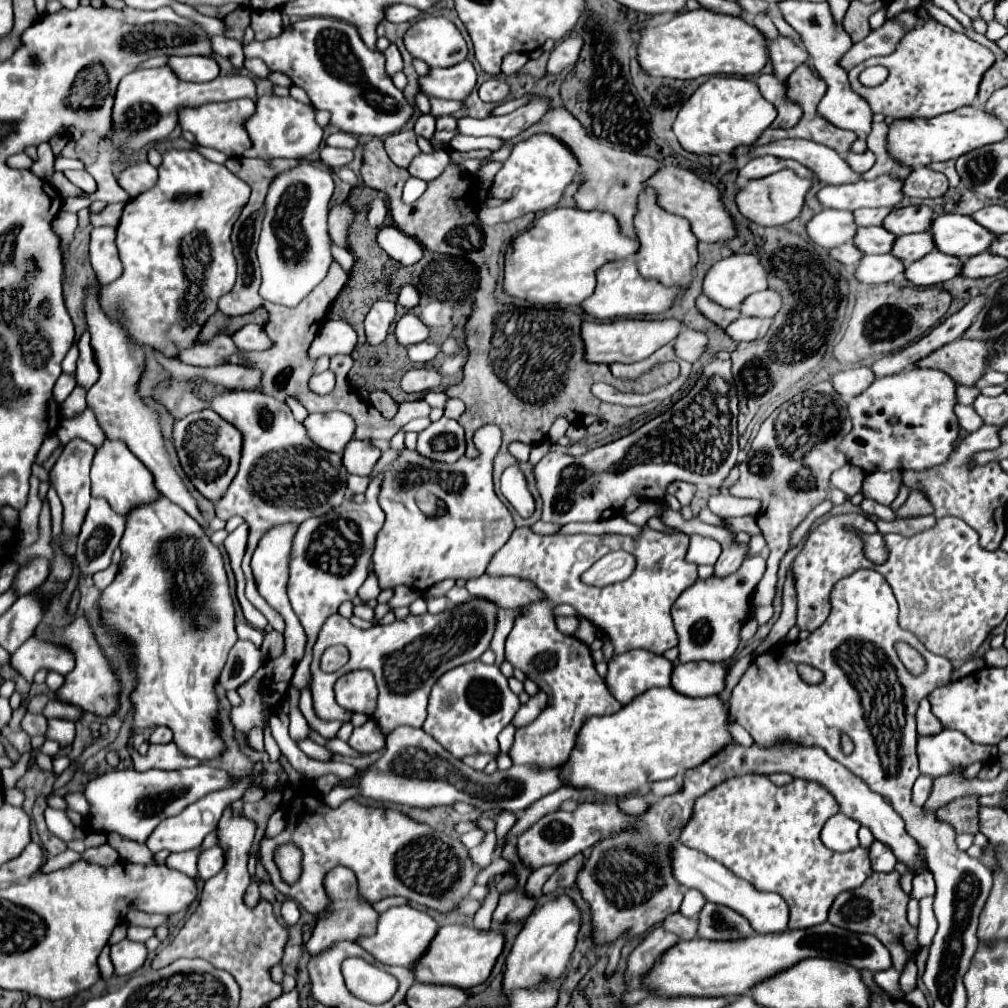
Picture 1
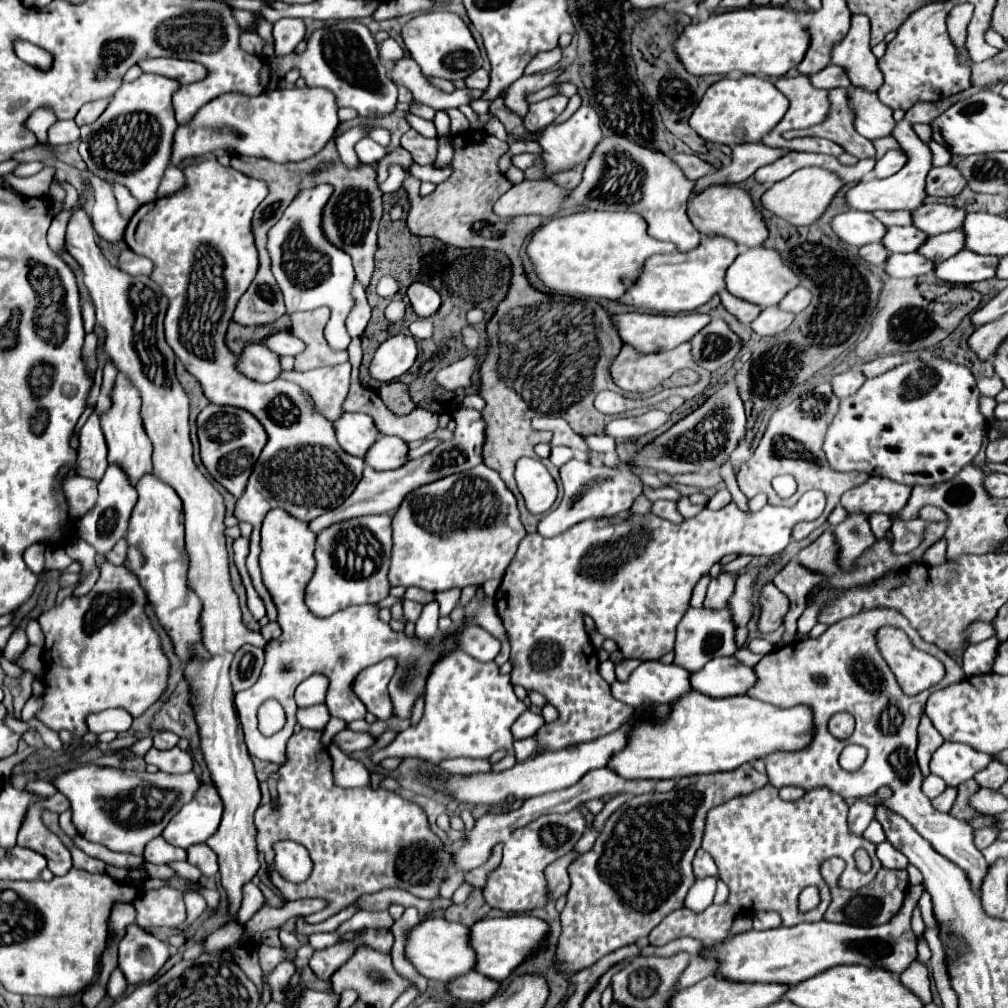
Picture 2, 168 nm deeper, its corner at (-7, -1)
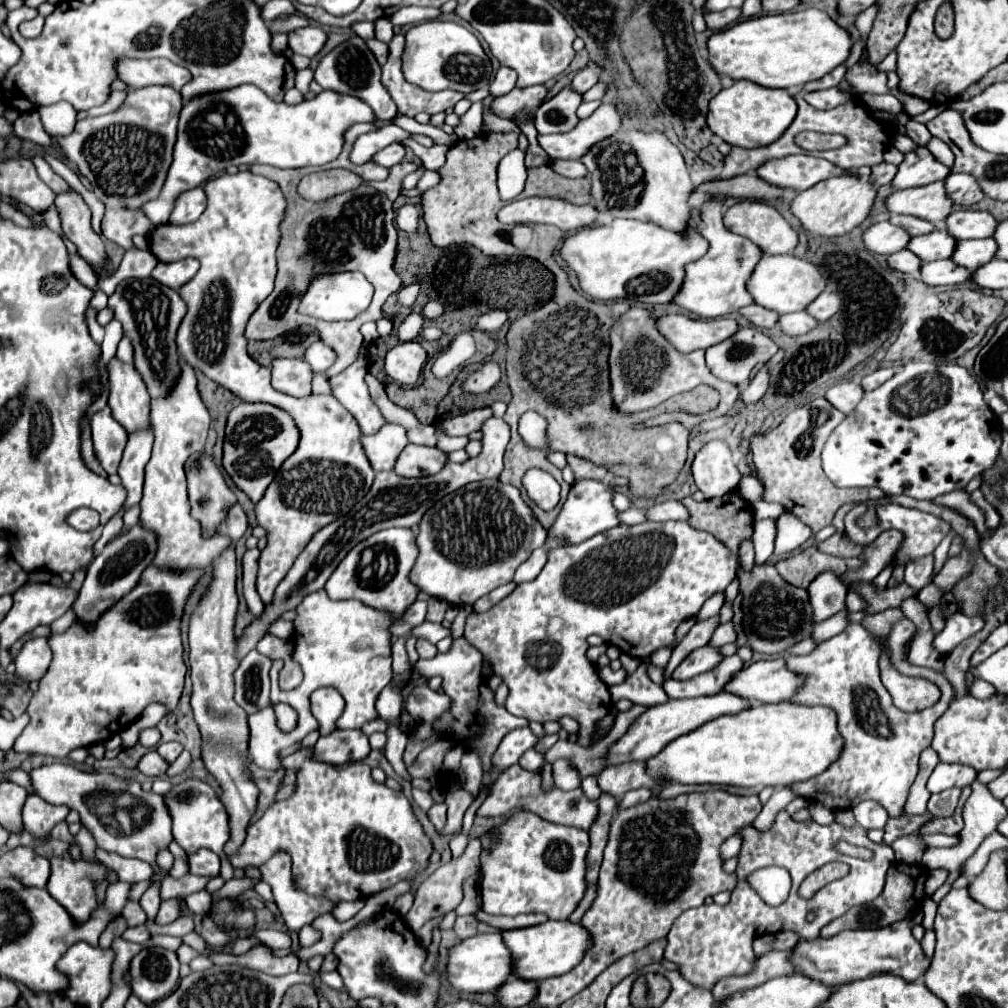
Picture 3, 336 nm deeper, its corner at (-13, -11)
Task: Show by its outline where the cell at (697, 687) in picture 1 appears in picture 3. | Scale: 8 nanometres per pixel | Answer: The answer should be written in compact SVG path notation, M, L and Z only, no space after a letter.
M777 657L741 669L725 685L725 691L745 699L755 699L755 703L783 703L789 701L803 683L805 675L795 675L789 671L785 659Z

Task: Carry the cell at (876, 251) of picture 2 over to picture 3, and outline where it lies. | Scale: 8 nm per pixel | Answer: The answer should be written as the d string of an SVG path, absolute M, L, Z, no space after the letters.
M905 249L905 251L899 251L899 253L889 255L889 267L897 269L897 271L917 275L919 273L919 265L923 265L923 261L913 251L907 251Z

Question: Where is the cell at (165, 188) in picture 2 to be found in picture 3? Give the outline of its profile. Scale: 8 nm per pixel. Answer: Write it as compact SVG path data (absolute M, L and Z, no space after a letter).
M197 187L197 189L191 189L187 193L181 193L179 199L175 201L175 209L171 213L169 223L171 225L193 223L193 221L197 221L201 217L205 207L207 207L207 197L205 197L203 187Z

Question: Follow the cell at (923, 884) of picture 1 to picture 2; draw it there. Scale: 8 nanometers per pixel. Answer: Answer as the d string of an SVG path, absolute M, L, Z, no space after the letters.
M925 885L909 887L903 909L889 925L857 927L845 923L799 923L793 927L777 927L769 931L745 931L741 935L727 937L725 941L707 945L703 957L717 961L717 975L729 977L729 981L759 981L797 985L829 967L857 963L865 967L885 969L889 973L903 973L917 957L917 937L911 931L911 911L923 895Z

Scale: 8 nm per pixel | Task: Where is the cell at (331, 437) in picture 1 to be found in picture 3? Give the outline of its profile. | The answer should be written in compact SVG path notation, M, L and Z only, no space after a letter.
M387 423L375 435L361 437L361 445L375 471L391 471L395 467L395 459L399 457L403 447L407 447L407 443L407 431L395 423Z

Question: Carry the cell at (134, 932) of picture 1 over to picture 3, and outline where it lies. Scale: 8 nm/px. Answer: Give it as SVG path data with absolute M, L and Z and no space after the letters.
M207 889L203 891L197 891L197 893L191 893L185 897L189 909L196 914L209 913L209 907L211 907L211 893Z

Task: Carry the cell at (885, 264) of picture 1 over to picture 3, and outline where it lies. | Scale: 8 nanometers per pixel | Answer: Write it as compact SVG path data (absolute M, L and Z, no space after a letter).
M931 261L923 263L919 279L927 285L941 285L941 287L953 287L967 283L971 279L973 271L967 267L959 267L955 261Z

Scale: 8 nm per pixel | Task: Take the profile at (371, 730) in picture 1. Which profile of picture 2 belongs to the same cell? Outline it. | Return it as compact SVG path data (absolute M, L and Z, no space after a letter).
M343 729L341 733L337 733L333 737L333 743L339 745L345 753L353 753L353 751L365 751L369 747L373 747L377 741L375 735L371 733L355 733L349 729Z

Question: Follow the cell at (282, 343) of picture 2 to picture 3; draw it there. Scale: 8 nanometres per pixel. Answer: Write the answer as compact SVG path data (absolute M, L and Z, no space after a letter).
M317 341L305 351L305 361L313 367L315 373L325 373L335 363L335 351L327 347L325 343Z

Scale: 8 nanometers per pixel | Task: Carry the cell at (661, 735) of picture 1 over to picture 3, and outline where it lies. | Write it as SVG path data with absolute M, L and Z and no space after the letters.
M777 703L755 705L737 715L727 715L705 723L703 727L681 735L671 741L659 755L647 761L647 771L655 779L669 779L679 783L709 783L709 785L735 785L735 787L787 787L807 781L823 773L843 749L843 737L837 731L837 715L831 707Z

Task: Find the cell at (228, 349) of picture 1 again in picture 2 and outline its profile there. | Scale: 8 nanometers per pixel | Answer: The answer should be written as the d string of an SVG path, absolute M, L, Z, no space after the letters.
M245 345L245 349L237 355L237 371L241 371L245 377L265 383L273 381L281 367L275 353L271 353L265 345Z

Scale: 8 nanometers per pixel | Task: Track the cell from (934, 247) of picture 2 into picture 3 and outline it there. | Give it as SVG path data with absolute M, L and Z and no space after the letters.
M989 237L989 239L967 239L967 241L959 241L951 259L955 263L975 271L983 263L989 263L991 259L995 259L995 251L997 251L997 243L993 237Z

